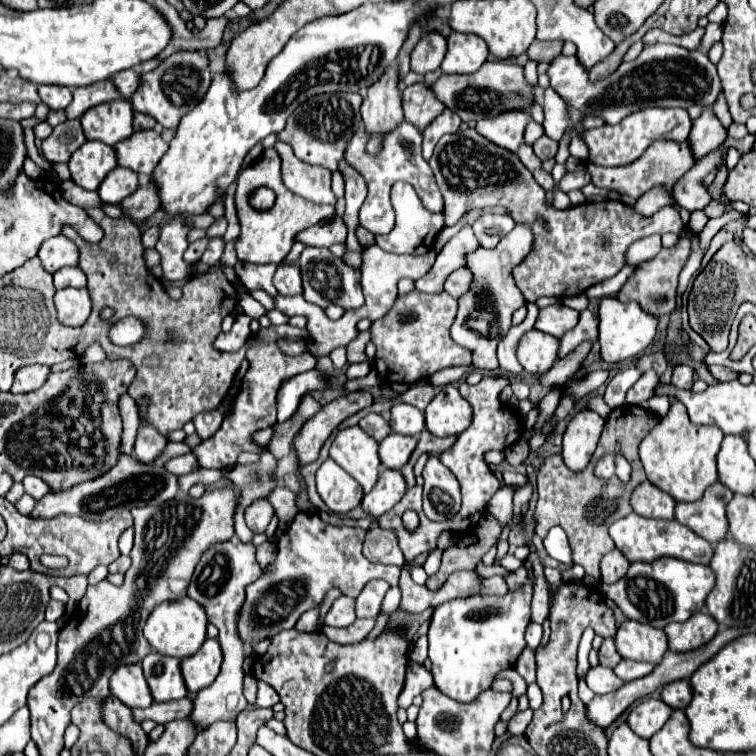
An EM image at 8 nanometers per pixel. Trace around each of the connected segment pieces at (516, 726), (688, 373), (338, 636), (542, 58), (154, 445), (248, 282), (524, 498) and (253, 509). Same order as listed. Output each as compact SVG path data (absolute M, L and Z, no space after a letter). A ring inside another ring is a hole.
M528 708L528 710L524 710L524 712L518 712L518 714L508 722L508 732L510 732L512 736L524 734L526 726L530 724L530 720L532 720L532 708Z
M676 364L672 370L672 384L676 388L690 390L692 382L694 382L694 370L688 364Z
M370 618L370 620L356 620L354 624L350 624L348 628L332 628L332 626L324 626L322 632L326 634L328 640L334 640L334 642L340 642L340 644L356 644L364 638L364 630L366 634L370 632L370 626L374 626L376 620Z
M536 40L530 48L528 48L528 58L534 60L534 62L550 62L554 60L558 54L562 52L562 42L560 40L554 40L554 42L542 42L542 40Z
M140 424L136 444L134 444L134 456L140 462L152 462L166 446L166 438L152 426L152 424Z
M238 262L234 268L236 268L236 274L238 274L238 278L242 280L242 284L246 288L260 288L260 290L278 294L278 290L272 284L276 264L246 264L246 262Z
M529 480L527 484L521 485L520 488L518 489L518 492L516 492L514 494L514 498L513 498L514 512L513 512L513 514L520 516L522 518L522 520L524 519L524 514L522 512L520 512L520 506L522 506L522 504L524 504L524 502L528 502L531 499L532 493L533 493L533 487Z
M254 500L246 512L244 512L244 518L246 518L246 524L248 528L252 528L256 534L258 532L264 532L266 526L270 524L270 518L274 514L274 508L266 502L266 500Z

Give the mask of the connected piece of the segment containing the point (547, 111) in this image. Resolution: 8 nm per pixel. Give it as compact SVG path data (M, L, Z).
M548 88L544 94L544 132L552 140L560 140L562 134L572 126L572 120L568 118L566 104L562 96Z

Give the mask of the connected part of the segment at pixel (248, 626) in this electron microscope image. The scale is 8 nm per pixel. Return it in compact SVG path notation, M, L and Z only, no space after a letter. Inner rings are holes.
M298 512L290 528L278 540L278 556L266 566L262 576L246 586L246 600L238 612L236 630L240 640L254 648L258 642L276 636L282 630L296 626L298 618L322 602L332 586L338 586L342 594L356 598L370 580L386 580L390 586L398 584L400 568L372 564L362 554L366 530L332 526L320 520L318 514Z

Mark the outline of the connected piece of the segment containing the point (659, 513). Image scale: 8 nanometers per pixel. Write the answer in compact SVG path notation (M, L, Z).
M648 480L642 482L634 494L632 494L632 508L636 514L644 518L660 518L660 520L672 520L674 518L674 508L676 500L650 484Z

